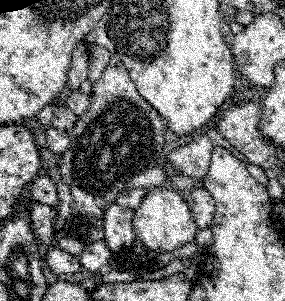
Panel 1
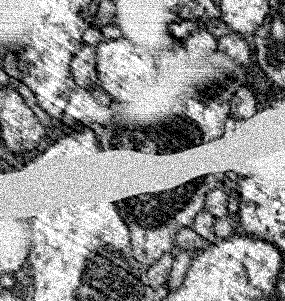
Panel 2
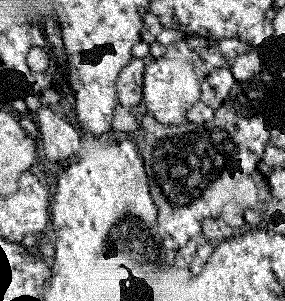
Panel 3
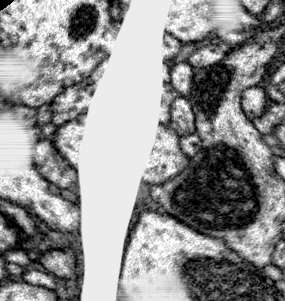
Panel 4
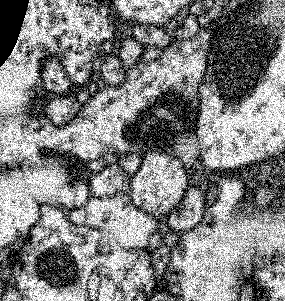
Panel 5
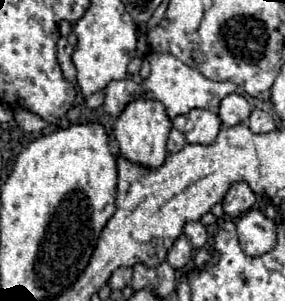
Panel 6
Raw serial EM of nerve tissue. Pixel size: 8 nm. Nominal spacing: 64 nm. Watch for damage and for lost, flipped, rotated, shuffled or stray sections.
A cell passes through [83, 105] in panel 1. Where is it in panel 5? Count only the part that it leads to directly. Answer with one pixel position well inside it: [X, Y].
[155, 35]

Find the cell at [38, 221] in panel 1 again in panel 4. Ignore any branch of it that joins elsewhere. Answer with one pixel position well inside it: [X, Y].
[253, 101]

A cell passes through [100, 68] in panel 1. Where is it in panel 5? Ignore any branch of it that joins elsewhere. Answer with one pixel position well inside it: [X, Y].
[186, 29]

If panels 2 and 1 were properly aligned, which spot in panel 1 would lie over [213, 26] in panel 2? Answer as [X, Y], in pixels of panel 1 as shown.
[86, 279]

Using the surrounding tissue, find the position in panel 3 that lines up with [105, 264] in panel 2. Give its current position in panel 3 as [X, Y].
[129, 243]

